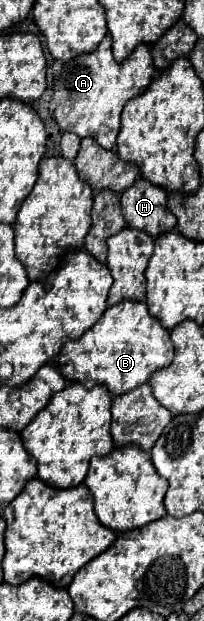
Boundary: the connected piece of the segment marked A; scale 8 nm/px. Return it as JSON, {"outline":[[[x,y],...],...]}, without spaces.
{"outline":[[[106,35],[94,53],[80,55],[62,67],[52,95],[56,103],[56,121],[64,131],[72,131],[80,139],[94,137],[104,149],[114,149],[124,105],[136,95],[144,93],[154,75],[156,69],[152,65],[148,45],[138,45],[124,63],[118,63],[112,55],[110,35]]]}

